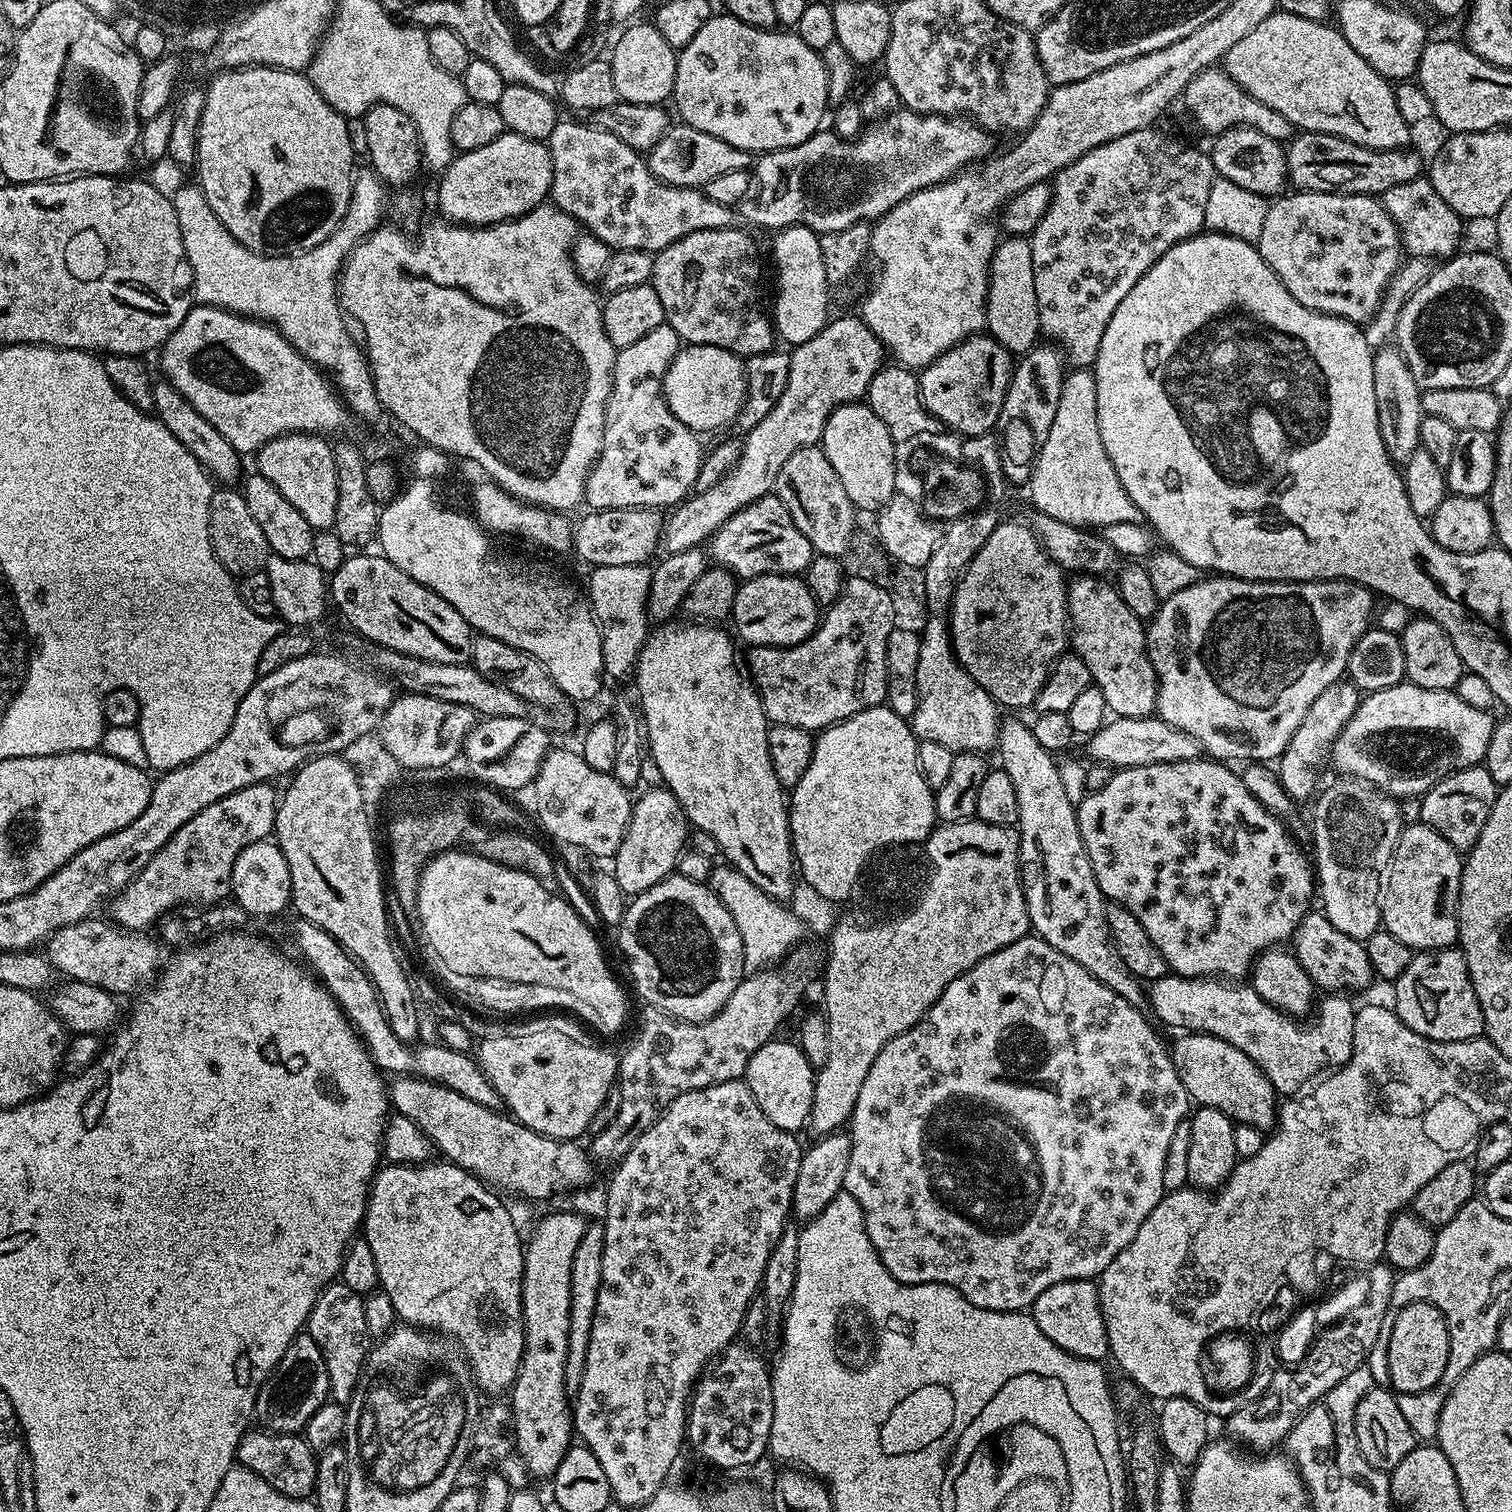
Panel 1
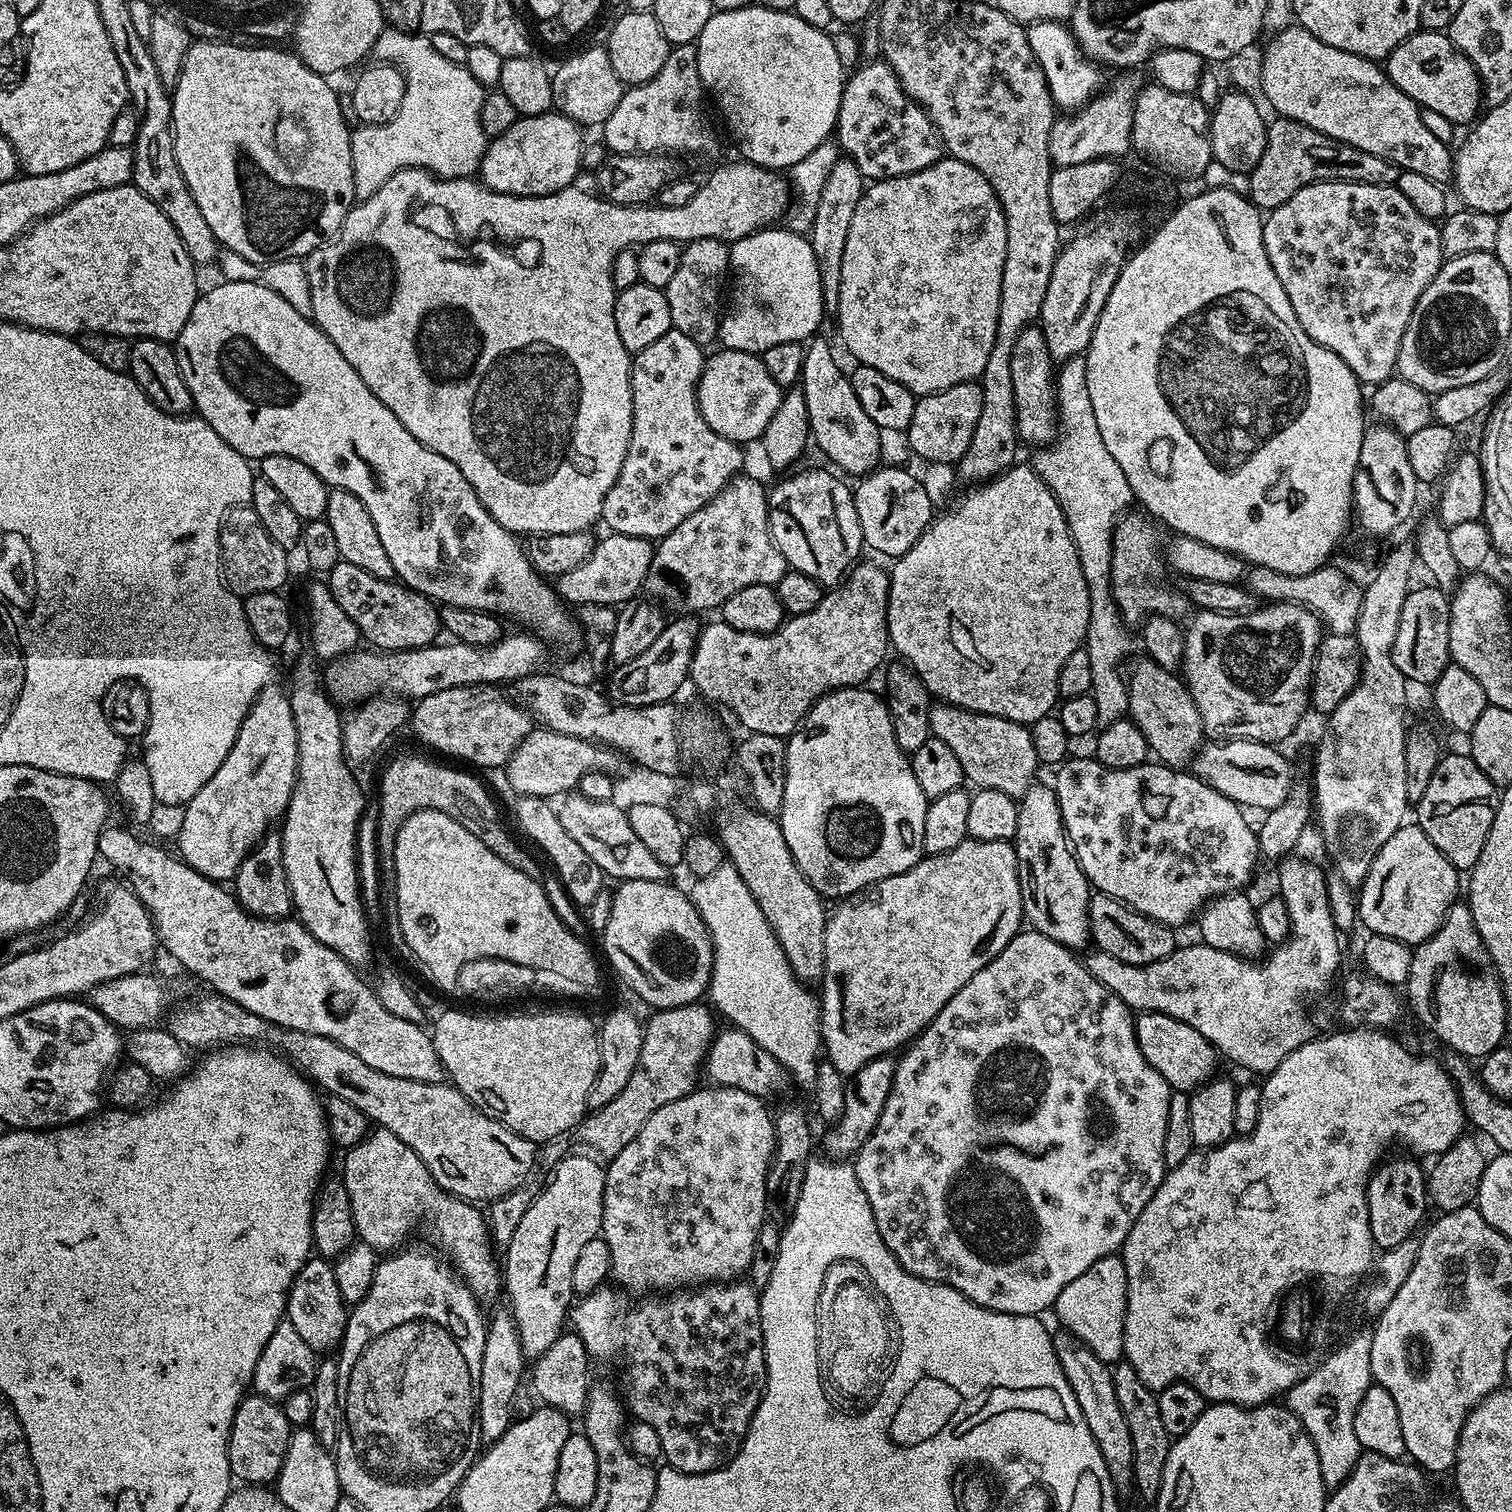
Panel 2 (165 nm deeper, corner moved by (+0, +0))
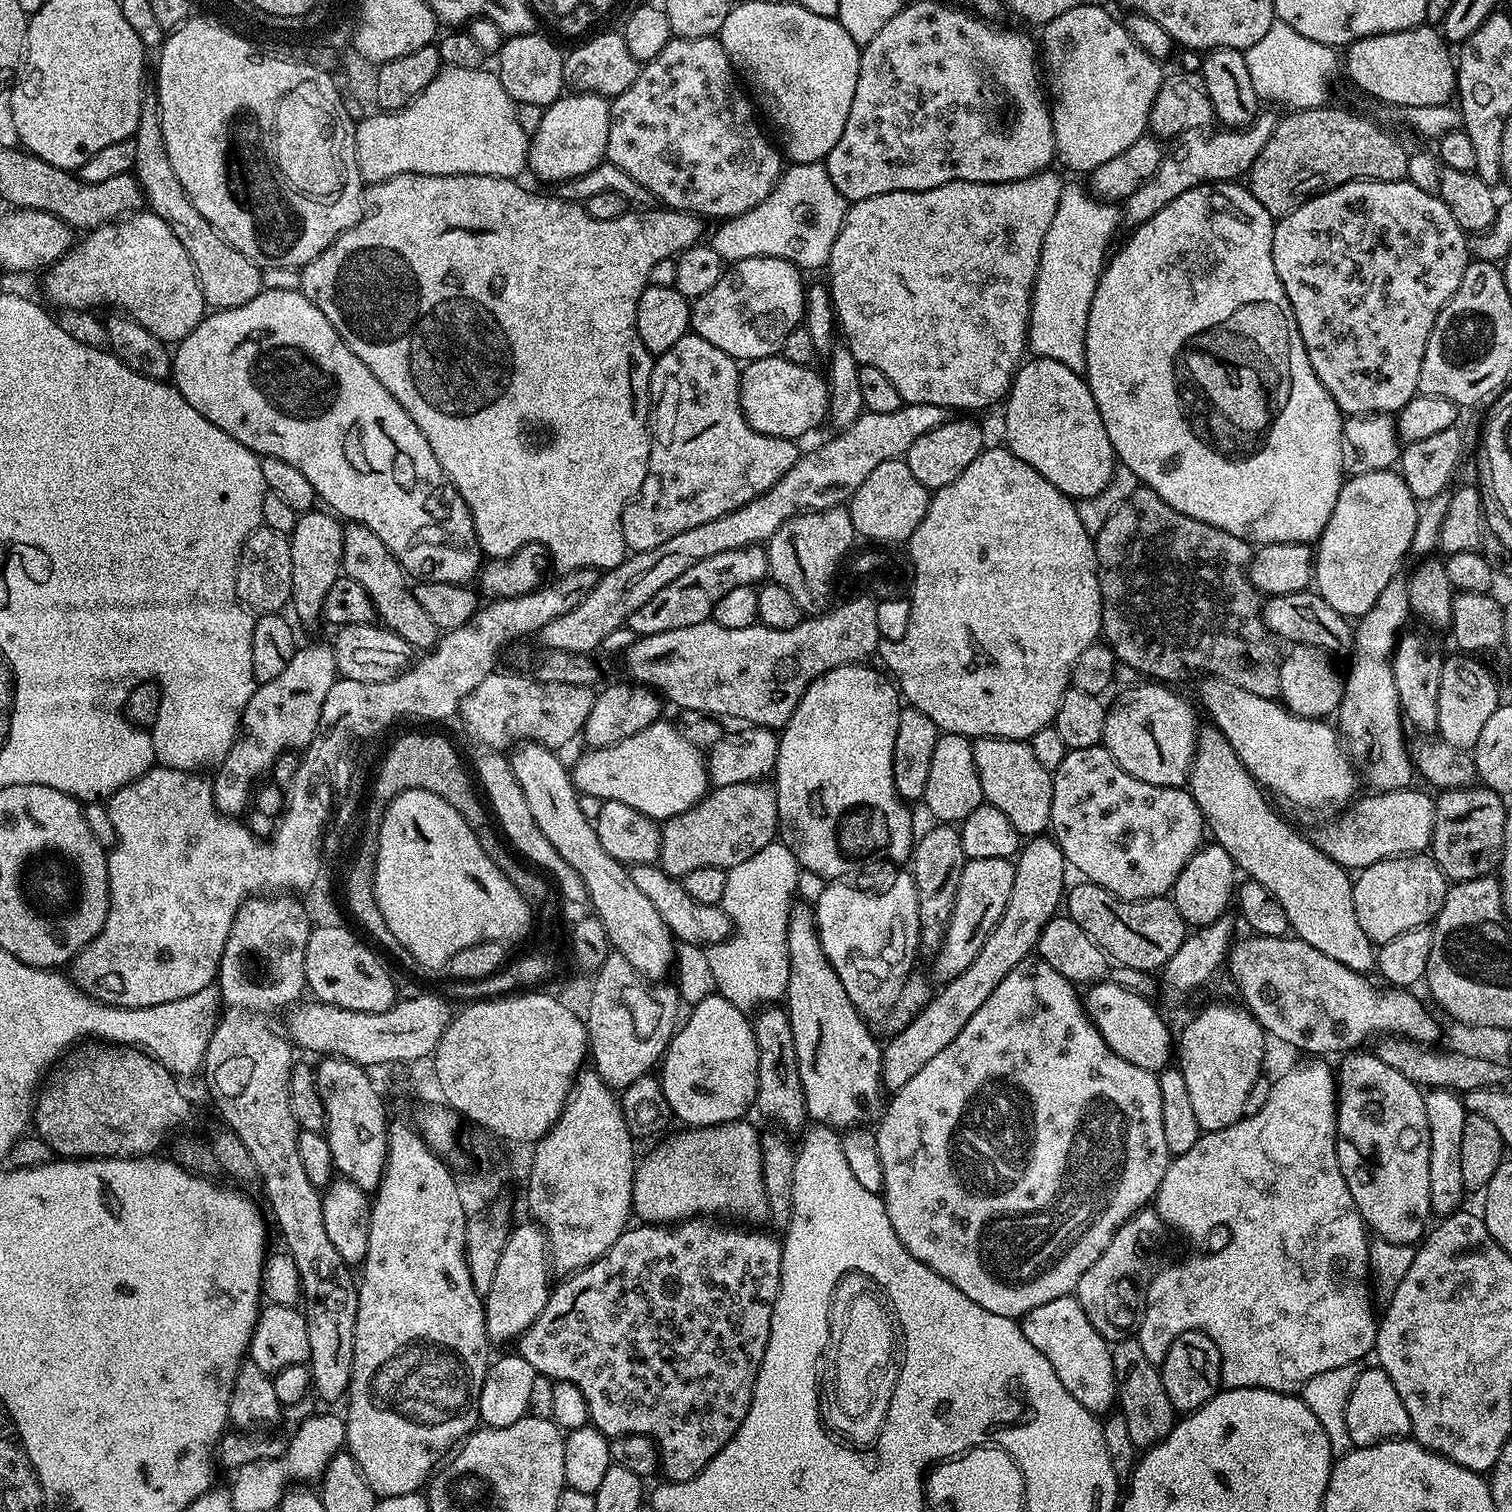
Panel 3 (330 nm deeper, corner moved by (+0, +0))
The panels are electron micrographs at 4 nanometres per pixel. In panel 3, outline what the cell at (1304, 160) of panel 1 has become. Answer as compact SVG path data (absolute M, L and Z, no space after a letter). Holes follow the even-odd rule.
M1332 107L1298 108L1284 114L1288 116L1281 115L1277 119L1274 134L1270 134L1270 142L1262 146L1262 154L1258 154L1246 180L1254 198L1258 198L1258 202L1262 202L1262 206L1266 206L1274 218L1285 216L1311 196L1318 196L1351 180L1403 180L1407 177L1410 152L1400 145L1398 137L1391 136L1386 129L1379 128L1374 121L1356 112Z

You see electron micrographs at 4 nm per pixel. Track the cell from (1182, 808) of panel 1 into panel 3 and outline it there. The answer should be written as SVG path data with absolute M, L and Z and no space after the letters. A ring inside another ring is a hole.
M1097 746L1094 748L1071 749L1066 754L1066 758L1062 758L1062 766L1058 766L1055 772L1052 773L1052 823L1050 832L1056 844L1062 850L1065 861L1071 867L1073 864L1084 875L1081 877L1085 881L1102 886L1122 900L1149 900L1155 896L1168 896L1171 893L1178 874L1182 874L1182 866L1205 843L1206 821L1204 815L1198 810L1191 791L1185 790L1183 787L1167 788L1166 786L1154 786L1150 782L1142 782L1130 775L1126 770L1118 767L1116 759L1110 755L1107 748Z

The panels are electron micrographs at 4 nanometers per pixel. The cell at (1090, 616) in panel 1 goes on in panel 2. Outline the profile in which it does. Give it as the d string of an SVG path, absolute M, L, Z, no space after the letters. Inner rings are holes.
M1141 658L1133 666L1132 672L1130 668L1126 679L1128 682L1128 716L1132 723L1138 726L1138 730L1142 730L1155 759L1169 768L1187 769L1206 740L1204 723L1198 714L1198 706L1194 702L1194 698L1188 692L1188 685L1176 672L1168 672L1147 658Z

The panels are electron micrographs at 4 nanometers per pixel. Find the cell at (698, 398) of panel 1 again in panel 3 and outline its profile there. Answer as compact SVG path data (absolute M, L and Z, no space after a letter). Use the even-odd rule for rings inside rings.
M783 354L758 358L745 363L740 374L740 405L744 411L746 422L763 436L773 436L783 440L799 441L799 436L807 434L811 428L825 423L828 416L829 381L815 372L815 367L807 364L795 364Z

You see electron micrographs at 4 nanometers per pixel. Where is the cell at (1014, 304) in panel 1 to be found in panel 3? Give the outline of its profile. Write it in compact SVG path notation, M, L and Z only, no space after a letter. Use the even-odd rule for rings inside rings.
M1050 358L1029 359L1016 369L1003 408L1008 451L1034 466L1063 496L1079 502L1106 490L1118 467L1116 451L1081 373Z

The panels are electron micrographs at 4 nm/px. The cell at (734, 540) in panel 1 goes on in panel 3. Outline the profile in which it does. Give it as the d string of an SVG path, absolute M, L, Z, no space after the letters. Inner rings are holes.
M760 546L726 550L722 554L702 558L702 562L695 564L691 572L682 574L682 578L674 578L670 586L658 590L658 594L654 594L646 606L635 612L630 627L640 636L649 636L651 632L682 630L684 624L701 624L711 617L712 608L722 598L722 594L730 594L734 586L755 585L756 580L763 581L767 576L768 554Z

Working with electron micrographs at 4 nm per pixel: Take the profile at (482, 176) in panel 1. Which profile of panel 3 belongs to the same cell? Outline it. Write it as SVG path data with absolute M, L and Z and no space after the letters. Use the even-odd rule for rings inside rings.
M578 92L561 95L559 100L549 104L544 109L542 126L530 138L528 145L527 167L540 180L549 180L552 186L557 186L565 180L576 179L580 175L589 174L599 164L606 160L608 154L608 139L610 138L610 104L603 96L595 96L593 92Z

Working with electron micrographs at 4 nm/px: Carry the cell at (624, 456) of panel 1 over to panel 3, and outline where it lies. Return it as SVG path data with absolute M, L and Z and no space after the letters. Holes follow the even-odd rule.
M695 334L678 338L678 342L674 342L674 346L670 346L670 350L661 352L655 357L652 365L652 387L650 389L650 396L654 401L654 415L650 420L650 435L654 443L648 455L648 473L640 487L638 499L629 503L622 514L624 543L633 553L654 550L654 546L662 546L662 542L674 538L674 534L682 534L682 530L690 530L694 526L702 526L702 522L710 522L714 518L738 510L746 502L758 498L763 492L773 488L800 459L802 455L801 449L796 449L797 445L793 441L774 438L773 436L763 436L761 432L754 430L746 422L744 411L740 405L741 371L741 365L733 356L722 354L722 350L718 350L718 346L710 346L710 342L706 342L706 338Z

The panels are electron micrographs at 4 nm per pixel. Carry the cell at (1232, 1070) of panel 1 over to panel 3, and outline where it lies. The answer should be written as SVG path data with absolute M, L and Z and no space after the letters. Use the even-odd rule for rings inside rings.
M1111 982L1093 984L1087 992L1083 1001L1088 1017L1118 1058L1126 1058L1126 1062L1134 1062L1134 1066L1154 1073L1169 1067L1171 1060L1168 1059L1174 1056L1174 1032L1168 1029L1167 1022L1160 1017L1149 997Z

